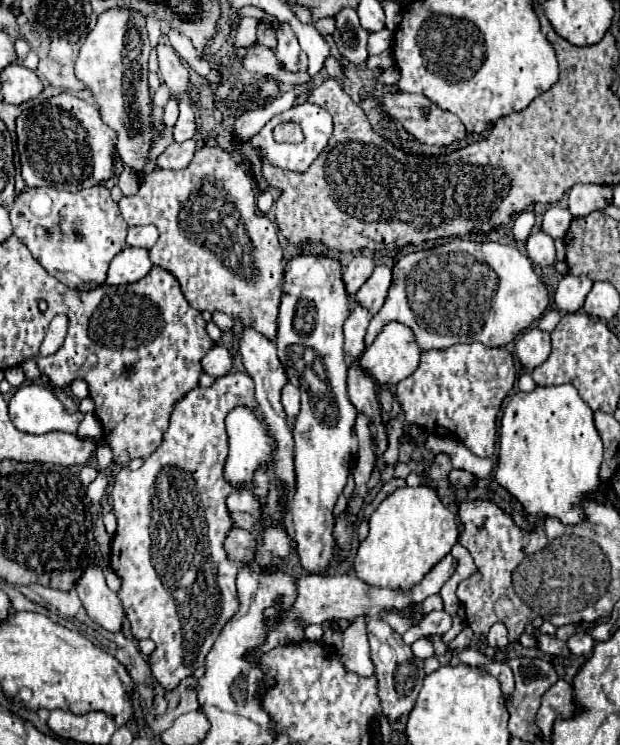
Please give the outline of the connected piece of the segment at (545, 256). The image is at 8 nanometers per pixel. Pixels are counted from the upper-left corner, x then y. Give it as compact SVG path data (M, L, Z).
M533 233L527 239L527 255L535 265L549 267L555 263L555 245L547 233Z

